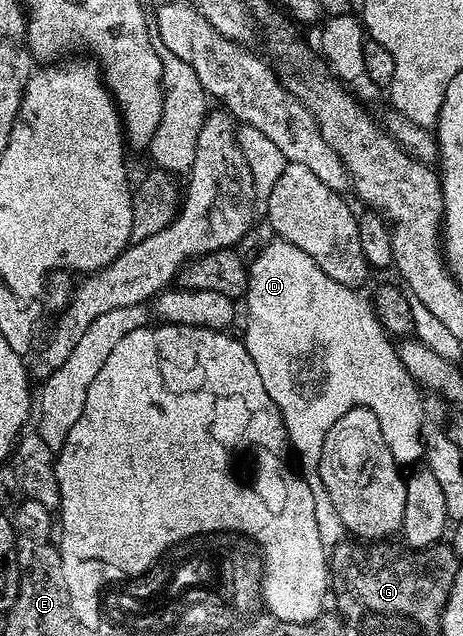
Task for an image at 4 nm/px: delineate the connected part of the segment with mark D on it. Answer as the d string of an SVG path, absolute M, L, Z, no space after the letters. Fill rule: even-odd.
M270 238L259 250L258 257L249 261L248 271L244 343L248 354L252 354L252 362L256 362L268 398L272 398L280 410L286 439L296 457L297 471L304 482L310 480L308 490L312 490L320 542L332 550L339 544L334 541L334 532L330 532L332 498L326 500L328 490L322 492L324 482L318 473L318 463L324 438L336 419L334 404L361 406L372 410L372 414L382 412L380 430L394 440L394 461L399 466L414 466L424 456L424 392L414 383L408 370L404 370L397 347L376 318L373 303L349 284L338 285L338 384L302 384L298 376L310 376L314 364L318 364L318 352L314 352L314 312L310 312L310 308L314 308L314 304L310 304L310 258L300 246Z

